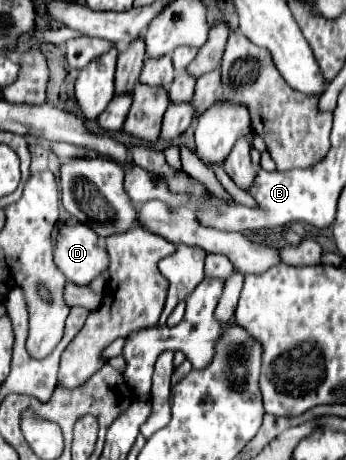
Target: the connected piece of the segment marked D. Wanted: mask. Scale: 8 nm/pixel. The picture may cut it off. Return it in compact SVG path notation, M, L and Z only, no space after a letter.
M63 225L55 243L55 265L75 285L91 285L109 265L107 249L99 247L99 237L87 225Z

